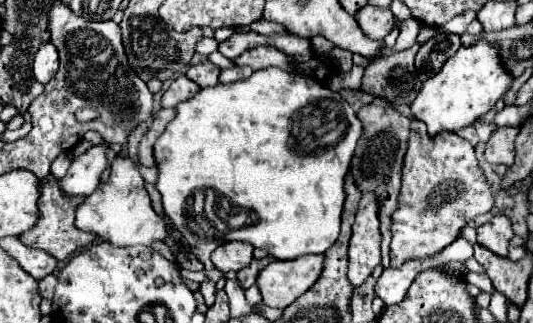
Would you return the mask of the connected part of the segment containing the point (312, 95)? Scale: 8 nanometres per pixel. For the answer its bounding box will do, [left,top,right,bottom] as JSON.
[155,68,361,270]

